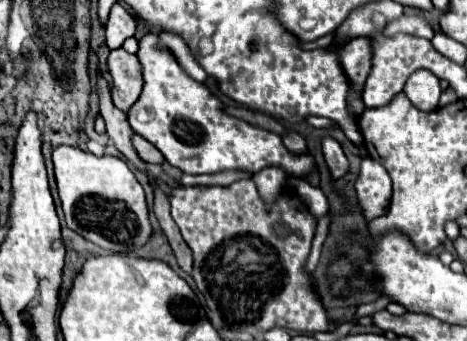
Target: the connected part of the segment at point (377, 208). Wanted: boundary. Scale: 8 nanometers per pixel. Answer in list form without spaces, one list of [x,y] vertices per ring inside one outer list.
[[[370,157],[362,159],[360,175],[354,187],[366,221],[386,215],[392,199],[392,181],[388,171],[378,161]]]

